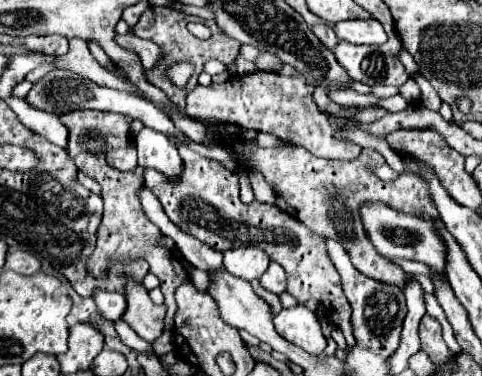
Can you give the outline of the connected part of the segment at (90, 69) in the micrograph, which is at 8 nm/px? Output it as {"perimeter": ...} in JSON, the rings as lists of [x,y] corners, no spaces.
{"perimeter":[[[74,39],[70,45],[70,51],[66,57],[58,57],[56,61],[58,69],[70,69],[90,81],[94,81],[96,85],[102,87],[110,87],[110,89],[120,89],[120,91],[130,91],[136,87],[130,81],[122,81],[116,75],[108,73],[104,67],[100,67],[100,63],[92,57],[88,45],[82,39]]]}

